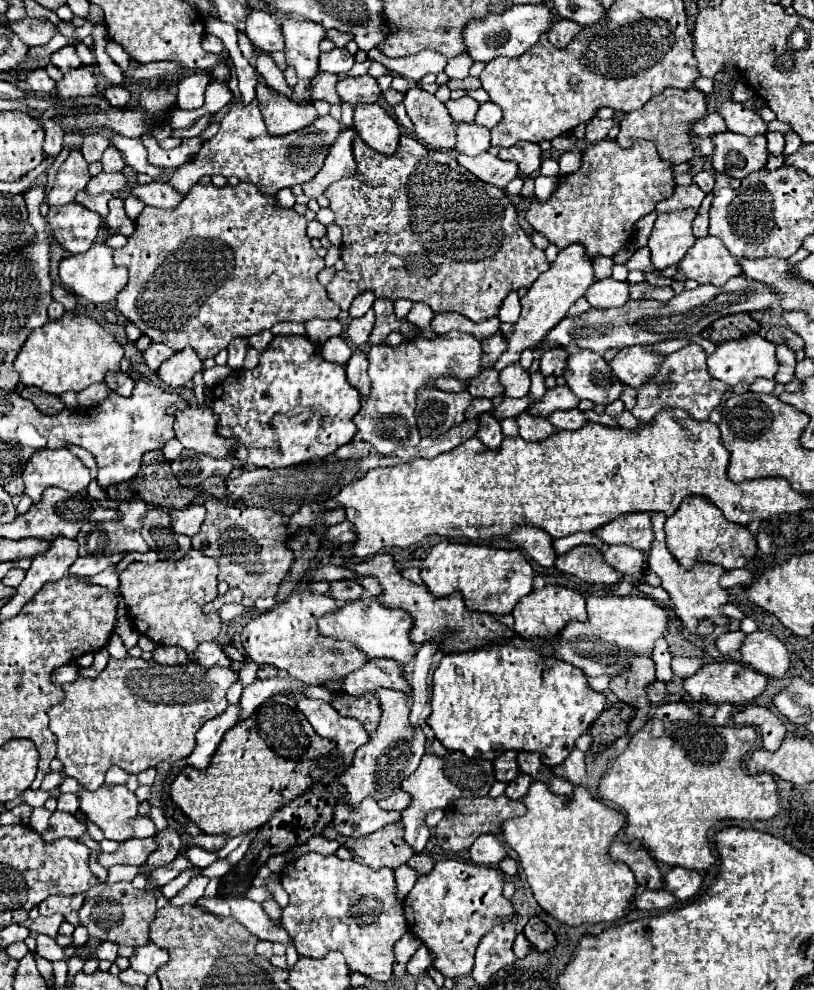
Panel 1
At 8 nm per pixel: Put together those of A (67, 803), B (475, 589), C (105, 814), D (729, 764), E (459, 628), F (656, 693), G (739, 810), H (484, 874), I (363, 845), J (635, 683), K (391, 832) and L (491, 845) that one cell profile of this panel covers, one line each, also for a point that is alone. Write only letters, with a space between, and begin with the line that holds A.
A
B
C
D G
E
F
H
I K
J
L

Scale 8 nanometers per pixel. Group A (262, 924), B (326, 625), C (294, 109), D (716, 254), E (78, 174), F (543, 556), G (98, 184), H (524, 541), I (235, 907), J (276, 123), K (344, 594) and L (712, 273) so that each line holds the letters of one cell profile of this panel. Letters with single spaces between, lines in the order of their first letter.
A I
B
C J
D L
E
F H
G
K

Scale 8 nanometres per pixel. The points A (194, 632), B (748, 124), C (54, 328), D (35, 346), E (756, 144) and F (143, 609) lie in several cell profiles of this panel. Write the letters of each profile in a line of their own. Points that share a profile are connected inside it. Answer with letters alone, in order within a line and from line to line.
A F
B
C D
E

